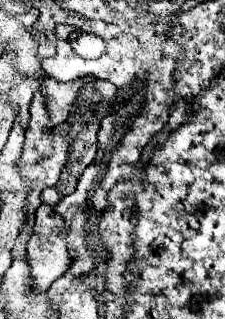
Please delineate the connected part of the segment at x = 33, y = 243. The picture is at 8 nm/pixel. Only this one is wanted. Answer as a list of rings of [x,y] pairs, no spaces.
[[[43,204],[37,208],[35,212],[35,232],[29,240],[29,248],[27,248],[27,262],[29,262],[29,274],[33,276],[33,292],[45,292],[59,276],[65,274],[65,270],[69,268],[69,252],[67,252],[67,244],[63,238],[63,230],[67,228],[67,224],[63,222],[63,218],[59,218],[51,206]]]

